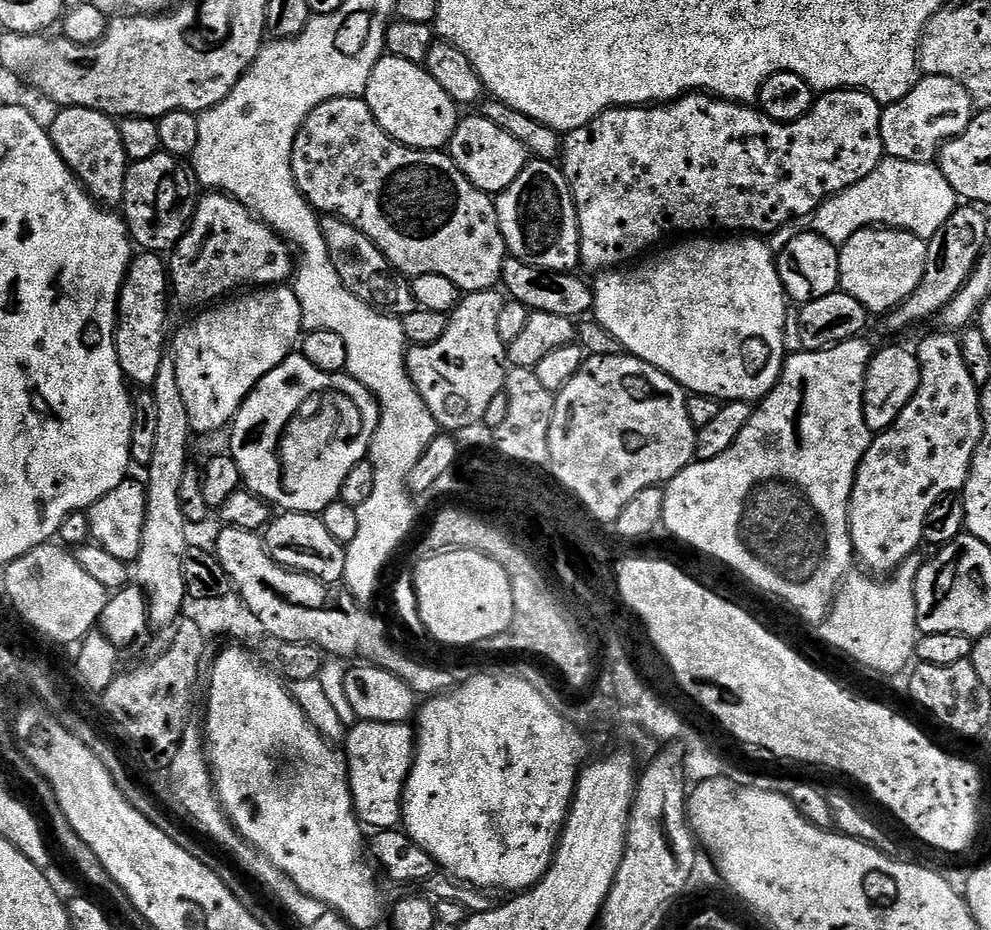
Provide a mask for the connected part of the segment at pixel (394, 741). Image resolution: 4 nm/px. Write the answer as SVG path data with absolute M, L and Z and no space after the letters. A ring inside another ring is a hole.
M360 720L347 729L343 737L343 755L348 761L348 778L352 786L352 801L356 804L356 815L361 825L372 830L392 830L404 819L404 787L408 771L412 769L412 757L416 750L416 734L411 723L374 722Z

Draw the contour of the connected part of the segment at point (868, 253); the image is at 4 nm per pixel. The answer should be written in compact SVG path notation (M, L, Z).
M863 228L839 245L839 250L839 291L850 294L850 298L858 298L869 314L887 314L910 298L910 294L918 290L928 265L928 241L902 228Z

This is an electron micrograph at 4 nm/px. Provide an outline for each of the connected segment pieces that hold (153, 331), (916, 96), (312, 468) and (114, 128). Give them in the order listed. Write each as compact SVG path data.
M146 251L133 255L128 277L120 288L120 305L116 311L118 362L133 385L150 386L154 378L158 378L158 366L162 366L166 354L164 327L168 324L168 296L170 300L170 277L165 257Z
M945 75L924 76L898 102L880 113L880 133L884 151L893 161L906 164L931 164L940 155L946 140L959 136L972 120L975 104L961 83Z
M290 354L274 370L270 370L270 374L266 374L261 378L256 383L256 389L244 399L244 405L240 407L236 419L230 425L230 433L232 432L230 455L236 460L243 487L261 496L268 505L275 506L277 509L280 507L280 510L284 512L319 514L326 510L326 506L330 506L334 501L340 499L342 482L346 482L346 477L350 475L350 470L354 470L354 466L358 466L358 462L369 459L372 439L379 425L380 408L376 405L372 392L366 390L366 386L362 386L362 382L358 382L354 377L344 372L318 370L318 366L311 364L303 354Z
M65 108L47 125L48 136L69 170L80 180L89 197L101 200L101 205L116 206L124 199L124 183L129 158L122 146L120 125L111 116L89 108Z

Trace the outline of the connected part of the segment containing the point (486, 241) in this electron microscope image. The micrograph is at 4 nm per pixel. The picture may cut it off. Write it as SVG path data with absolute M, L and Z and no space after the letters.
M361 97L327 100L304 119L294 142L292 169L298 190L317 213L340 217L356 227L408 278L442 274L464 294L486 292L501 283L502 266L509 251L502 238L495 199L474 187L447 151L423 152L391 140Z

